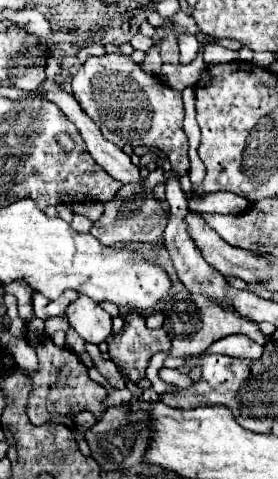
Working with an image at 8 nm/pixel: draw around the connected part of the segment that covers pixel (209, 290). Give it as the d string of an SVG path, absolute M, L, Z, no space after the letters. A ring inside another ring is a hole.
M170 170L168 174L168 180L166 180L166 202L170 204L170 220L168 220L168 226L164 230L164 246L166 250L170 252L170 258L172 258L172 264L178 272L178 278L180 282L190 290L190 292L196 292L196 294L204 294L208 298L212 298L214 302L218 302L220 306L228 308L230 310L230 304L226 304L226 290L232 288L232 284L228 282L226 276L222 276L216 268L208 266L204 260L202 260L202 254L200 250L196 250L196 244L192 244L192 238L188 234L188 226L186 226L186 214L190 212L188 210L188 198L186 194L182 192L180 188L180 182L174 174L174 170Z

